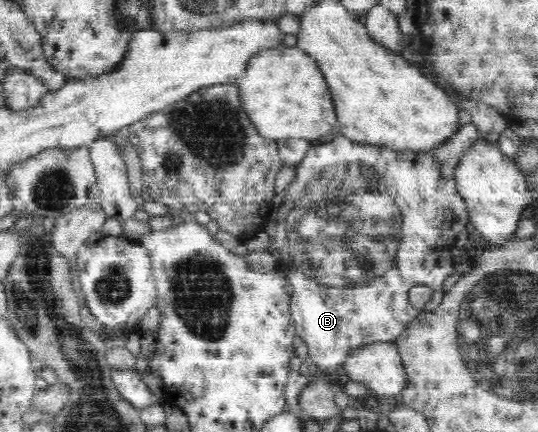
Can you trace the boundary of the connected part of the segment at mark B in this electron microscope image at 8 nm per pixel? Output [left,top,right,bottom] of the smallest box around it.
[273,133,469,377]

